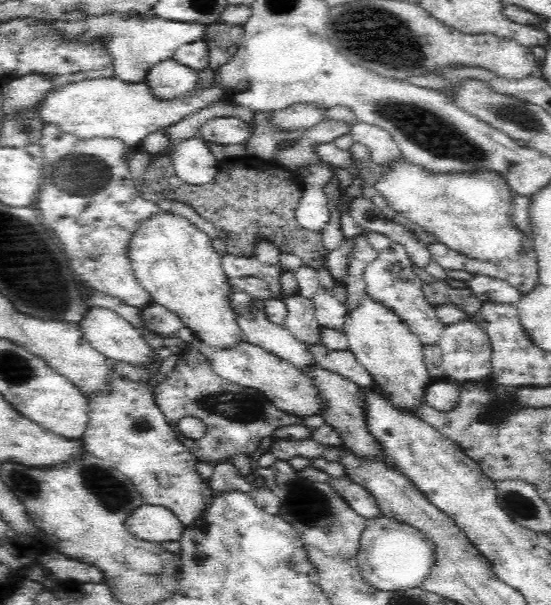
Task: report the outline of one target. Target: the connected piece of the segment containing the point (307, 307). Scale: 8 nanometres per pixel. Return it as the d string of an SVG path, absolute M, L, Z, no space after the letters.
M300 294L283 300L288 307L288 316L283 326L304 344L309 346L324 344L322 337L324 327L315 317L314 303Z

